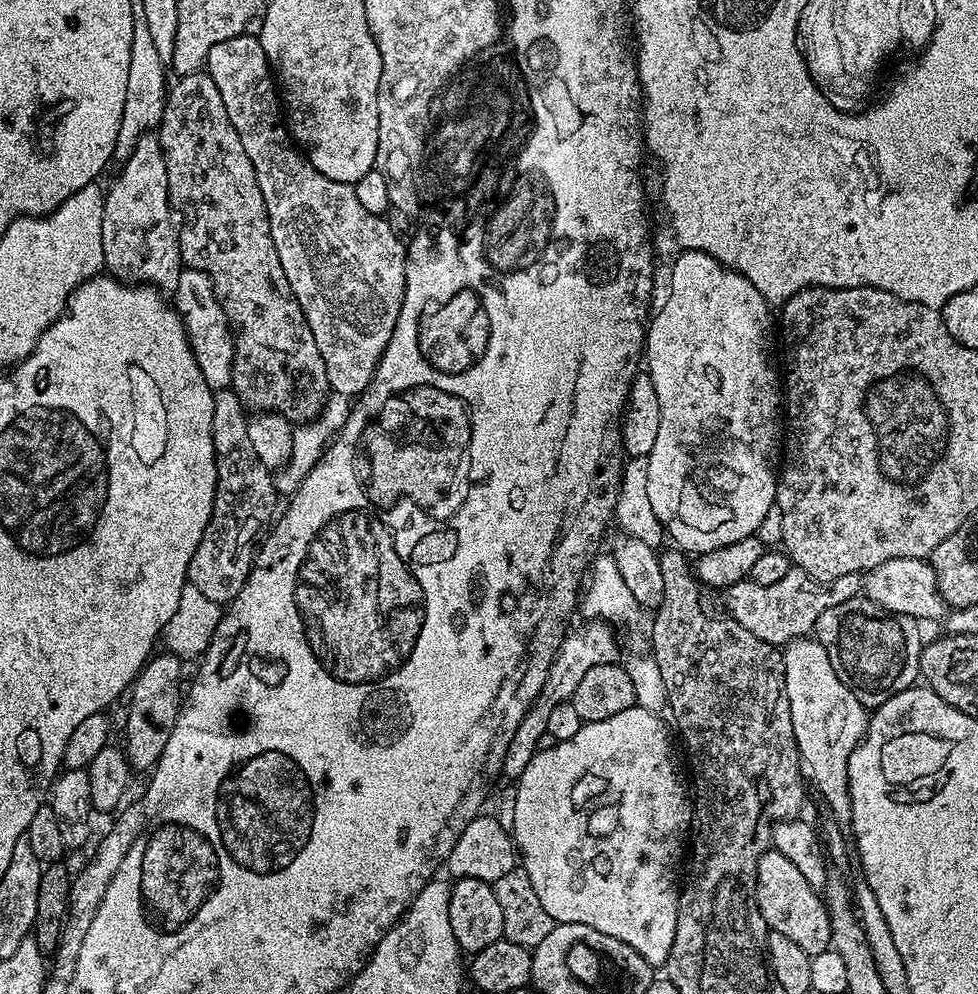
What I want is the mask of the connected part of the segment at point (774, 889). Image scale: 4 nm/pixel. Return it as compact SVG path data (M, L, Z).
M775 850L761 852L756 863L754 908L760 911L761 918L769 924L767 927L771 931L786 934L790 942L802 946L808 957L829 951L832 935L821 893L812 888L810 882L806 882L804 875L784 855Z

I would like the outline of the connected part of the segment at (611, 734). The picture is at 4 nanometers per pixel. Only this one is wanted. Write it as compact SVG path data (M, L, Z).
M627 708L622 714L614 714L614 718L602 718L602 722L581 723L578 734L574 738L555 741L551 746L541 747L534 758L530 758L530 766L522 770L520 779L515 781L516 797L512 800L512 826L510 835L518 849L518 860L524 864L523 875L528 875L531 895L536 896L540 912L545 912L556 924L581 924L594 930L602 930L610 938L618 938L618 942L626 942L653 969L660 970L667 965L670 946L674 942L674 930L678 922L678 906L680 905L681 881L676 881L676 867L686 856L686 841L692 827L692 805L690 788L684 785L680 777L680 768L672 757L672 740L668 737L669 725L660 721L661 717L644 708Z

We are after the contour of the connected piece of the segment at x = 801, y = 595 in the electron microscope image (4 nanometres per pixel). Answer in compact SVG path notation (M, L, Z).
M793 567L792 571L782 578L782 582L774 582L774 586L758 586L751 578L738 582L726 590L728 596L724 600L727 615L737 620L754 638L762 638L762 642L786 646L791 640L807 637L818 622L818 614L822 610L830 610L830 606L838 606L847 600L855 600L862 592L861 573L846 574L831 582L817 582L801 568Z

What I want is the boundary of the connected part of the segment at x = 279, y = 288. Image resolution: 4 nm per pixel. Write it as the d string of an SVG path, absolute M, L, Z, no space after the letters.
M201 70L199 72L191 72L185 76L179 77L171 85L168 91L168 99L164 101L164 113L158 125L158 135L160 137L160 146L162 154L164 155L164 165L166 166L166 182L168 183L168 200L171 202L175 215L178 217L178 256L182 261L184 268L193 268L194 270L202 270L210 278L212 289L216 291L216 300L222 306L224 317L234 333L234 343L232 346L232 383L230 385L240 403L244 405L245 409L251 410L253 413L258 412L278 412L286 414L288 419L292 421L293 425L304 426L312 422L316 415L324 408L324 403L327 402L328 396L330 397L330 389L328 387L328 379L326 378L326 362L322 362L322 354L318 350L318 342L314 342L314 334L310 330L310 326L306 322L306 318L302 314L302 306L298 306L298 298L294 298L294 294L290 290L290 282L286 282L286 270L282 270L282 262L278 262L278 250L274 250L274 238L270 234L270 218L266 214L266 202L262 198L262 190L258 190L258 178L254 174L254 166L250 166L250 158L246 158L246 149L242 146L242 138L238 138L238 130L234 130L234 122L230 122L230 114L226 114L226 105L222 102L222 94L218 94L218 86L214 86L214 78L208 76L207 71Z

